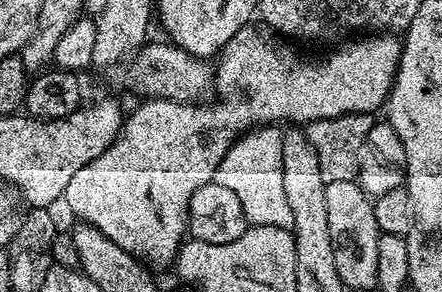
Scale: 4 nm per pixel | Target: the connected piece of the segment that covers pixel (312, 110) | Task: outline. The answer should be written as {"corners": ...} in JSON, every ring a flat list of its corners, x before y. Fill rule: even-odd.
{"corners":[[248,25,237,29,237,33,233,33,233,37,224,45,223,50,217,56,219,67,217,63,217,70,213,75,213,87,216,92,219,90,223,94,226,103,207,103,208,101,203,101,196,105,195,103,174,103,171,99,148,98,146,101,140,102,143,104,132,115,130,112,126,116,125,124,111,148,101,157,89,161,89,165,77,169,77,173,73,173,73,177,69,177,69,185,65,185,61,199,62,202,67,202,67,207,76,215,74,217,76,220,88,223,90,227,96,227,101,233,105,233,105,237,109,237,109,241,113,241,113,245,121,245,121,249,125,249,125,253,138,257,144,264,150,265,152,263,155,267,170,268,175,262,175,256,178,255,180,246,185,239,185,232,188,230,187,206,193,197,193,193,197,193,197,189,201,189,201,185,214,180,215,170,221,165,225,153,235,144,236,139,252,129,282,124,282,119,289,119,287,121,293,125,306,125,318,119,328,119,329,117,375,113,378,107,380,110,386,104,403,53,403,40,398,34,371,33,366,37,355,37,347,41,352,41,352,43,347,43,344,47,329,52,324,59,302,59,299,55,287,55,286,45,279,43,283,41,270,27,266,25,255,26]]}

